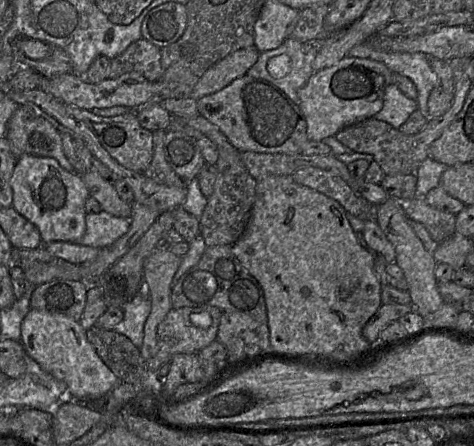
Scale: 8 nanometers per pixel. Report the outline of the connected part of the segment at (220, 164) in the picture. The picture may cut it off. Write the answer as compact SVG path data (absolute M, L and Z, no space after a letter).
M201 114L185 119L187 124L202 132L218 148L219 158L216 163L218 175L213 194L208 198L207 206L200 219L201 235L207 247L233 245L243 235L250 220L256 200L257 180L249 173L240 151L235 148L220 129Z

